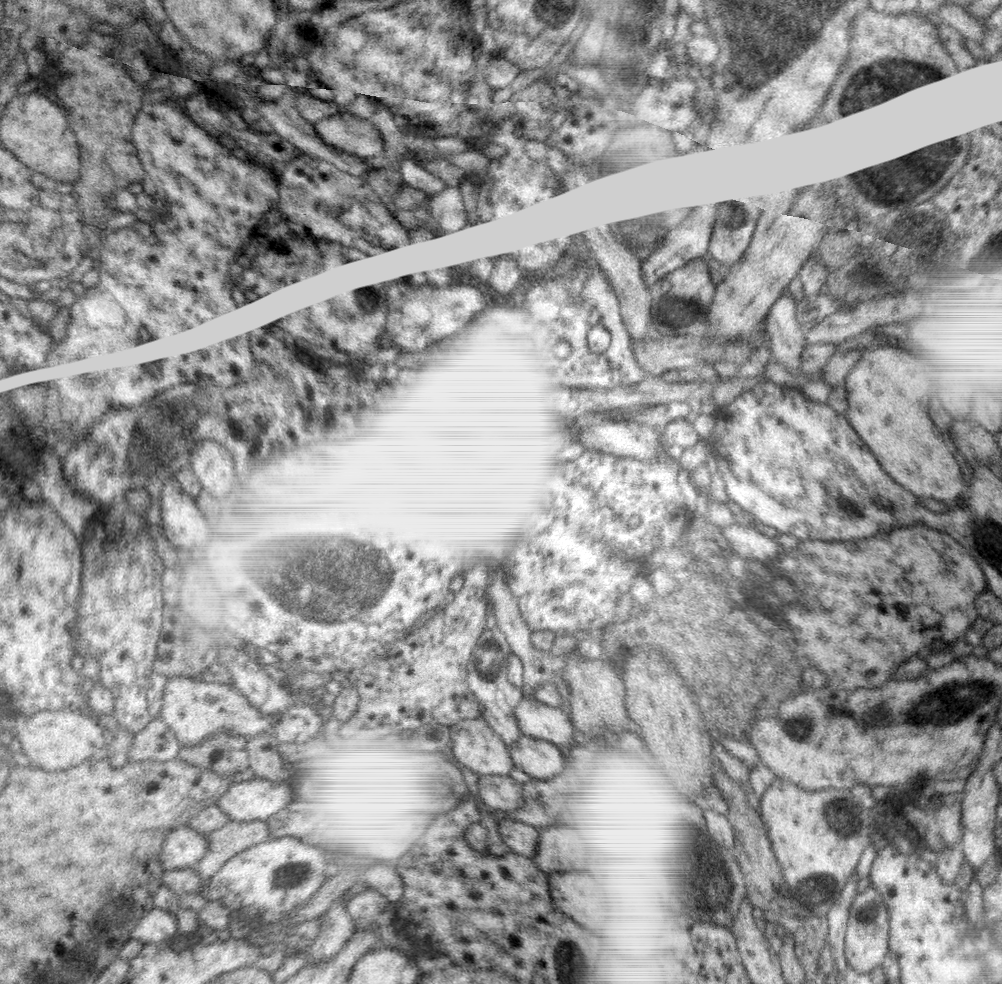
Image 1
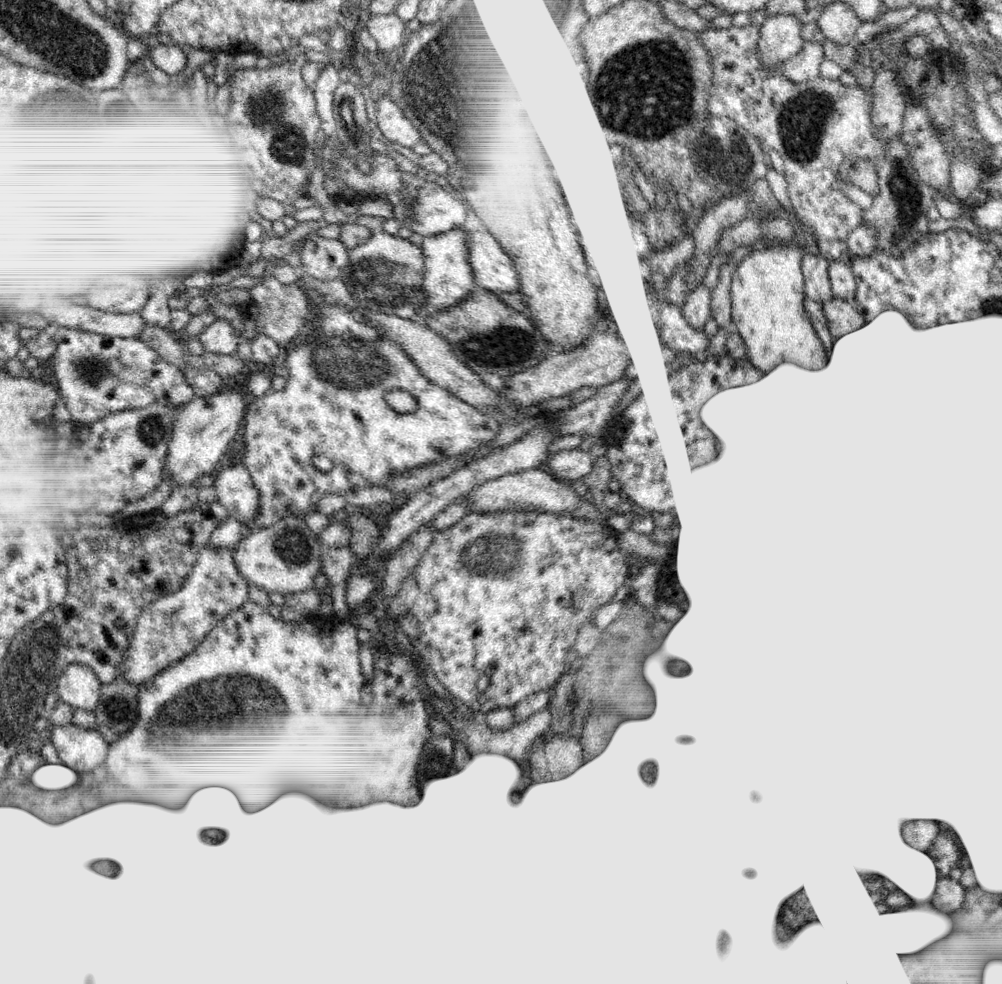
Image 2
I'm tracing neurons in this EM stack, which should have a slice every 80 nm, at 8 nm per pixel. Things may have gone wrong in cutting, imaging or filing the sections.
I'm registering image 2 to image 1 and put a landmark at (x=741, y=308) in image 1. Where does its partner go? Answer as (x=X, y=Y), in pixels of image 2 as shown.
(x=571, y=325)

